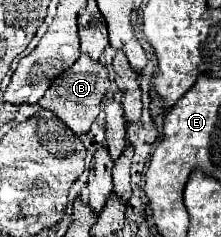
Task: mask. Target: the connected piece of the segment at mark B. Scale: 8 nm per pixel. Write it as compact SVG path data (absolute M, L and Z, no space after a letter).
M82 54L66 72L62 72L54 82L52 86L48 88L48 92L40 98L40 106L54 112L76 136L84 134L90 130L92 122L96 120L98 112L100 112L100 102L102 102L102 96L106 92L106 88L110 86L110 80L108 80L108 70L104 64L100 62L94 62L92 58L88 58L86 54Z

